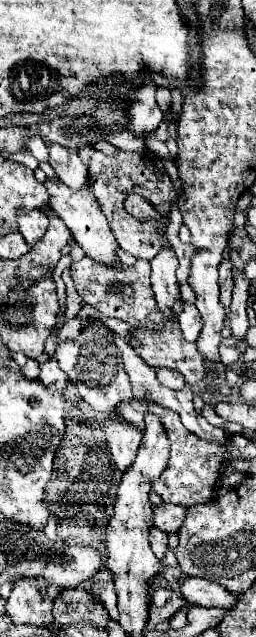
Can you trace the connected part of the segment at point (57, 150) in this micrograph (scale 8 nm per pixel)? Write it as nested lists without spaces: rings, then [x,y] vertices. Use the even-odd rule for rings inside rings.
[[[46,143],[46,147],[50,151],[50,165],[64,185],[72,189],[86,189],[90,185],[88,169],[78,157],[78,153],[56,143]]]

